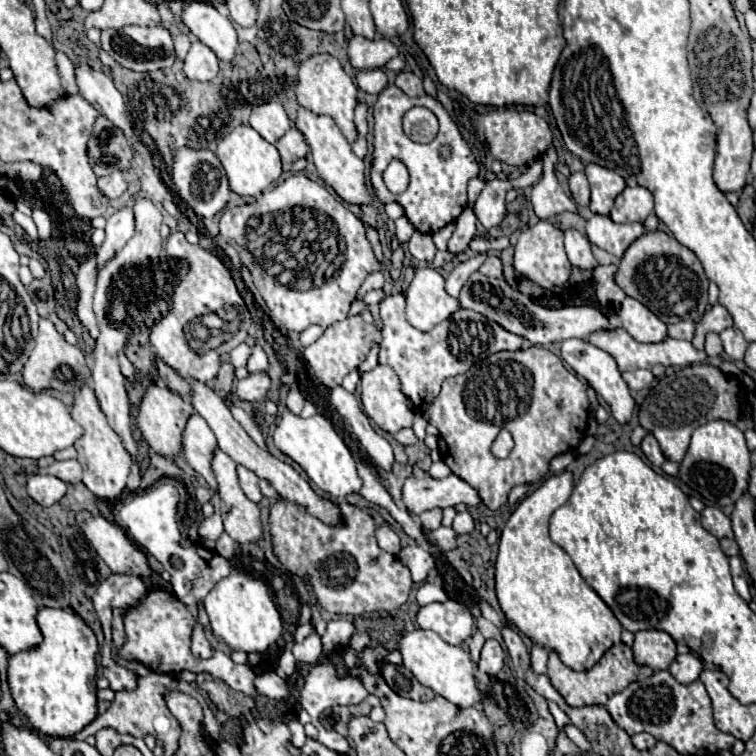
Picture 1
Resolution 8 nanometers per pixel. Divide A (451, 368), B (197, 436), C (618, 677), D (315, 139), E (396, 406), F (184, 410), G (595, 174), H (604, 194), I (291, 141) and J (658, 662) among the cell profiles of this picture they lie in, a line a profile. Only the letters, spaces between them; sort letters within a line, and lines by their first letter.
A
B
C
D
E
F
G H
I
J

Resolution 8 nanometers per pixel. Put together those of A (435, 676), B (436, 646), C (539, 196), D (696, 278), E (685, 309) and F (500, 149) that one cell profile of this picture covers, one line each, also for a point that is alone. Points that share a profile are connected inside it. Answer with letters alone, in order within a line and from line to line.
A B
C
D E
F

